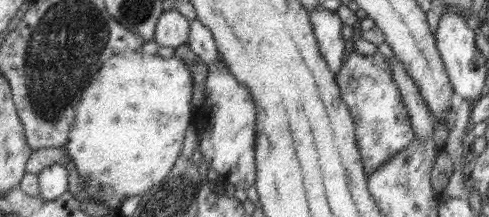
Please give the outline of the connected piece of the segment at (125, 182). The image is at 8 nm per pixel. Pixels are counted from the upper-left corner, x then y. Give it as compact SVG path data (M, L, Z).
M139 52L119 53L113 55L108 61L103 63L103 68L97 72L97 76L93 78L93 82L89 82L89 86L83 89L83 98L80 98L80 103L76 108L75 120L72 129L68 132L69 138L65 144L65 150L67 150L67 156L73 160L77 172L83 180L86 178L96 178L99 185L103 189L107 190L107 193L111 195L119 195L119 197L125 197L125 199L141 196L147 194L157 184L160 184L163 179L171 172L175 161L181 156L181 149L183 148L183 139L185 136L185 130L191 124L191 118L193 118L193 106L192 106L192 92L193 81L191 78L190 70L187 68L184 60L177 58L164 58L158 54L155 55L142 55Z

